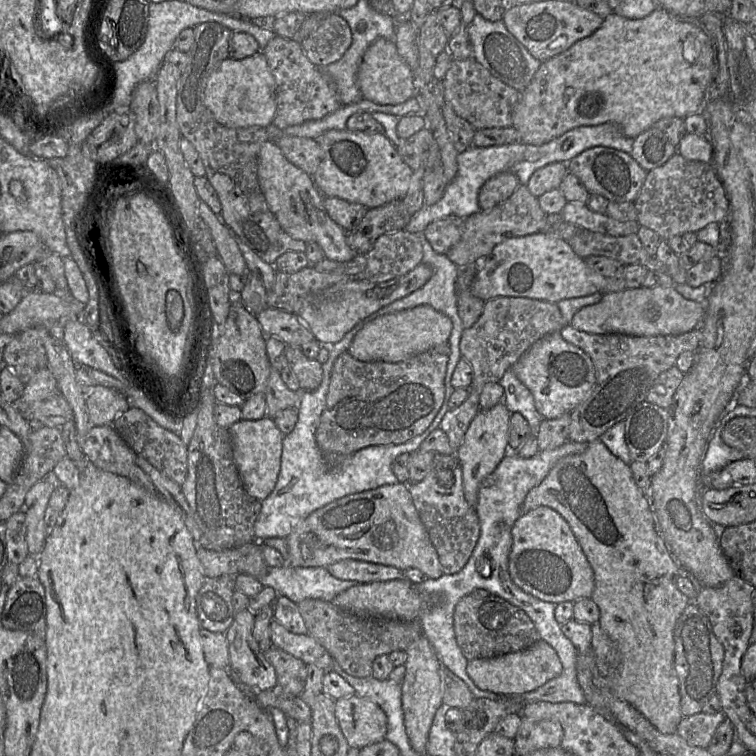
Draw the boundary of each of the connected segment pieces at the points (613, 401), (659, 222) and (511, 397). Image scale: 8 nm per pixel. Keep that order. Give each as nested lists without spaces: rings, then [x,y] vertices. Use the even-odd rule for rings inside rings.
[[[571,325],[560,330],[562,338],[568,343],[582,349],[590,358],[595,368],[595,385],[589,396],[570,412],[568,441],[591,443],[620,421],[624,421],[629,412],[640,402],[647,402],[646,394],[658,376],[676,364],[677,358],[686,351],[696,352],[701,343],[701,326],[676,335],[631,336],[624,334],[590,334],[579,331]]]
[[[678,153],[648,172],[634,205],[638,224],[655,231],[662,240],[686,232],[696,233],[712,222],[719,224],[729,213],[727,194],[713,164],[687,160]]]
[[[508,369],[498,382],[504,389],[502,403],[511,413],[520,413],[529,423],[532,431],[536,431],[543,420],[535,407],[534,398],[529,389],[524,386]]]

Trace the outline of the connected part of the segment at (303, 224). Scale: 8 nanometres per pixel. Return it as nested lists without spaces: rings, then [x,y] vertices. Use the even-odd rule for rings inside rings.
[[[265,142],[258,154],[258,181],[269,209],[282,229],[293,239],[315,243],[321,247],[325,258],[348,262],[355,252],[346,243],[346,233],[327,214],[323,195],[316,188],[313,178],[290,163],[275,142]]]

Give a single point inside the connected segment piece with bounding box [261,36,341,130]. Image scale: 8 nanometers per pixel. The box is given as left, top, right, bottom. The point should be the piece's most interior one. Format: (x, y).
(303, 92)

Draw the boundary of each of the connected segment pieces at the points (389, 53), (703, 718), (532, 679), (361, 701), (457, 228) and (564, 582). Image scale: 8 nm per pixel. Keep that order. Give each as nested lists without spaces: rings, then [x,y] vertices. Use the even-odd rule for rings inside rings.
[[[379,38],[363,55],[358,68],[358,85],[364,99],[378,105],[398,105],[415,97],[414,75],[399,55],[394,41]]]
[[[720,710],[713,714],[699,712],[684,717],[676,730],[689,745],[706,748],[717,727],[725,720],[725,714]]]
[[[542,639],[524,650],[491,658],[476,658],[468,661],[467,665],[467,673],[478,688],[506,696],[522,696],[559,676],[562,669],[557,652]]]
[[[356,694],[335,701],[335,716],[352,748],[385,739],[387,715],[376,703]]]
[[[450,215],[430,223],[422,235],[436,253],[446,255],[458,243],[463,230],[464,219]]]
[[[538,506],[523,514],[514,523],[508,570],[512,581],[534,597],[558,604],[590,598],[594,572],[569,523],[554,509]]]

